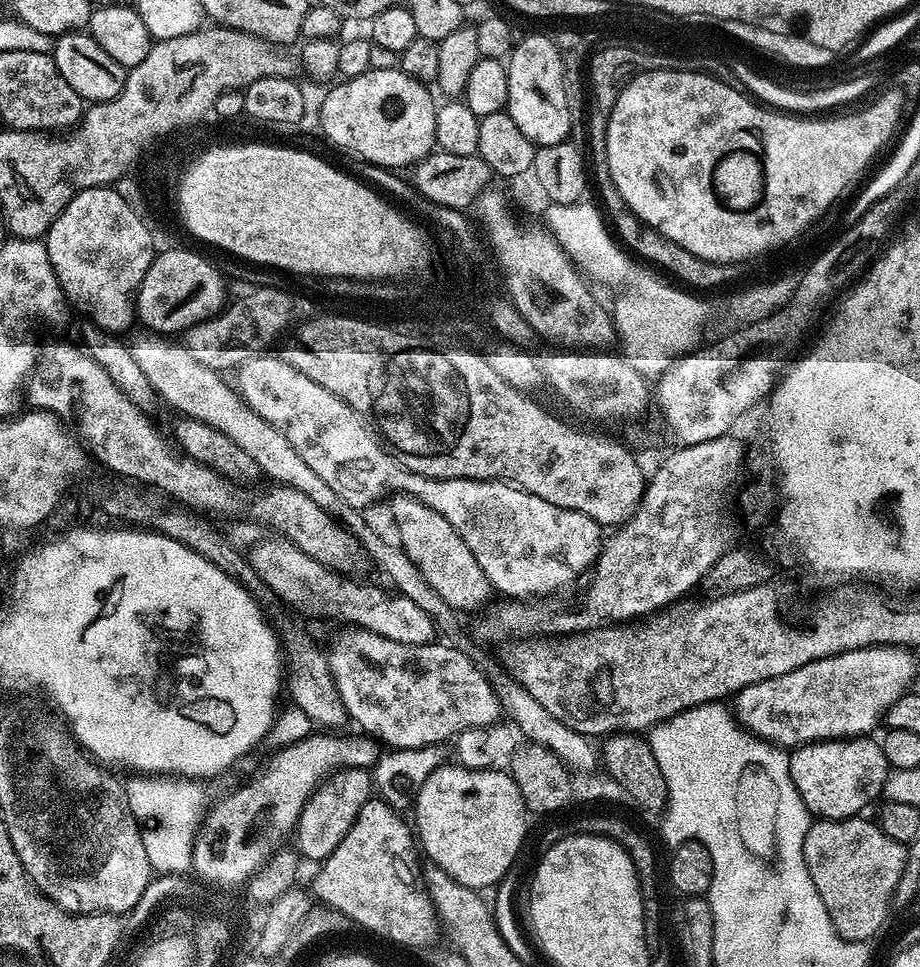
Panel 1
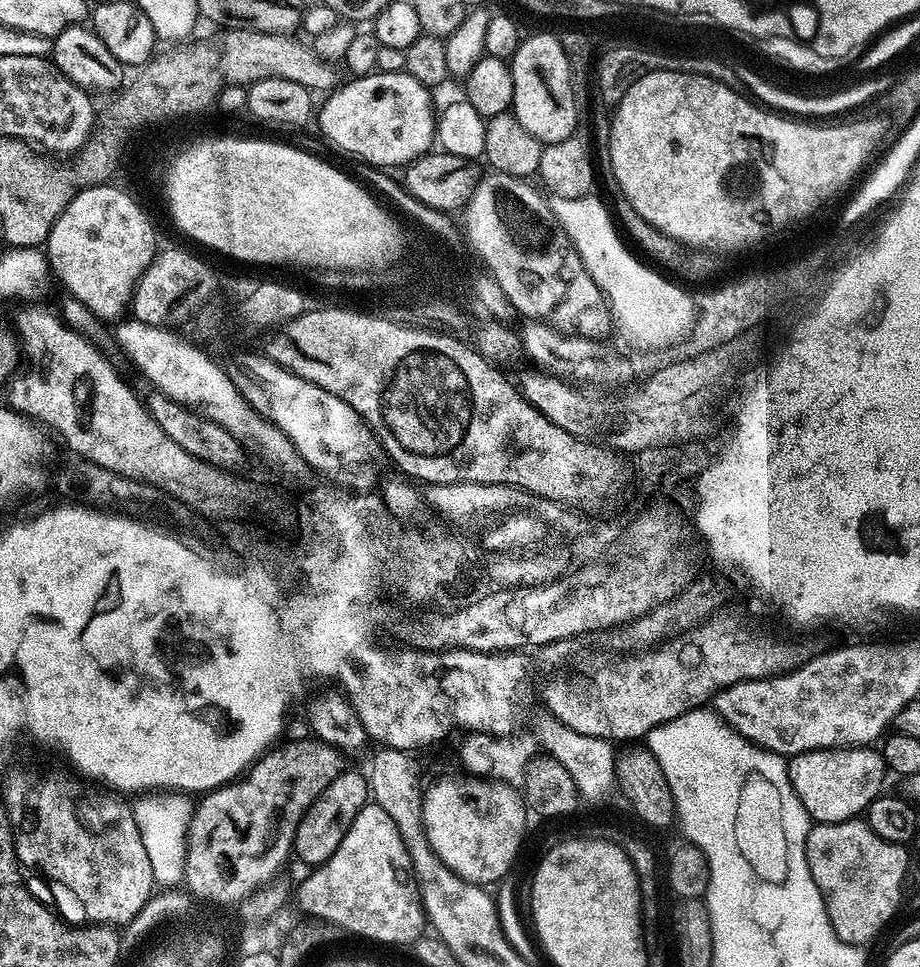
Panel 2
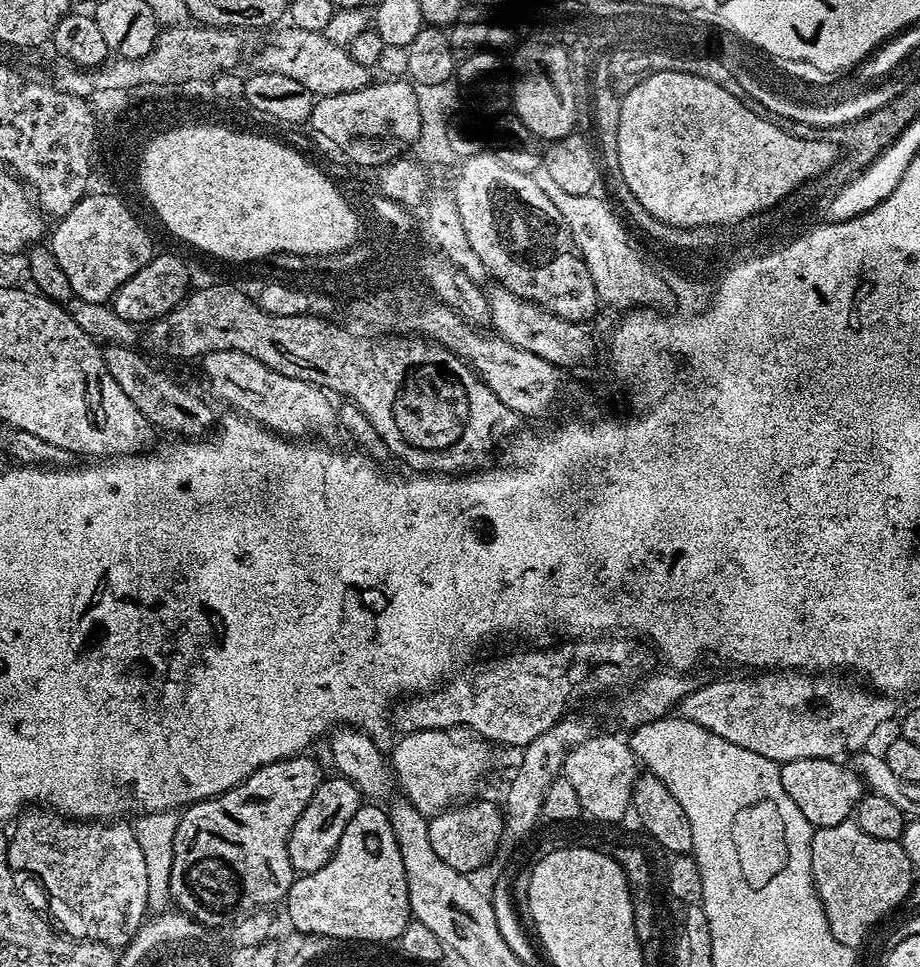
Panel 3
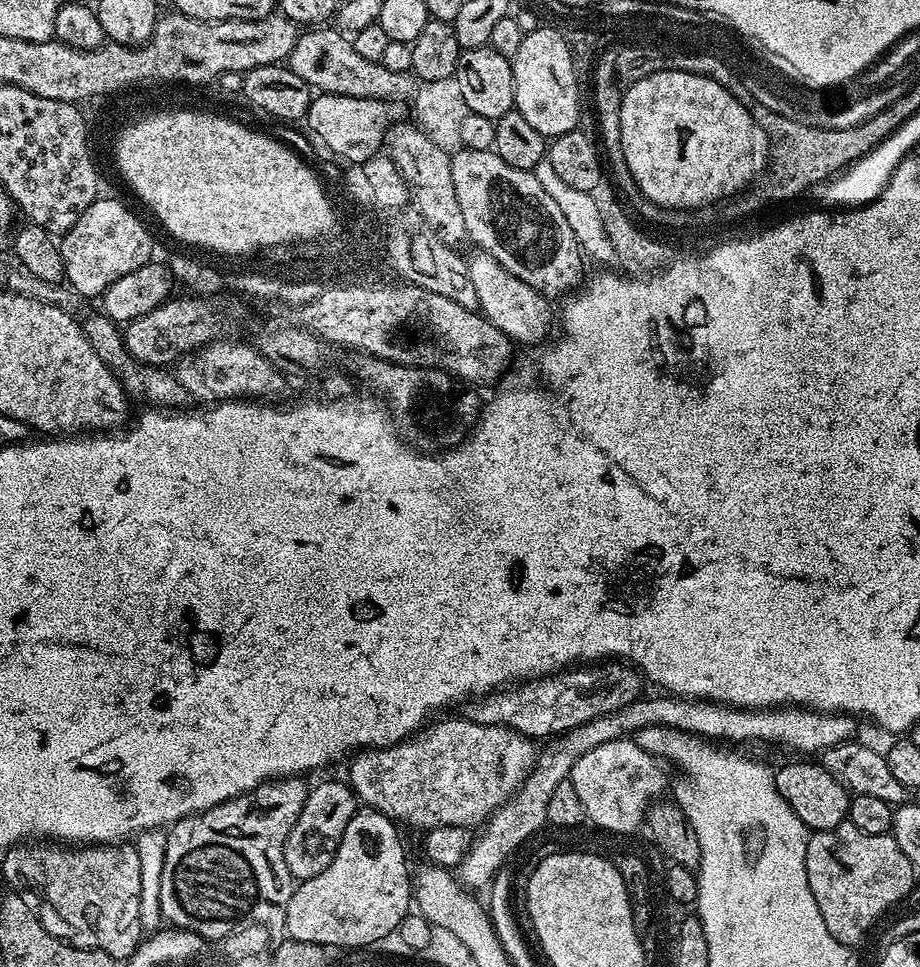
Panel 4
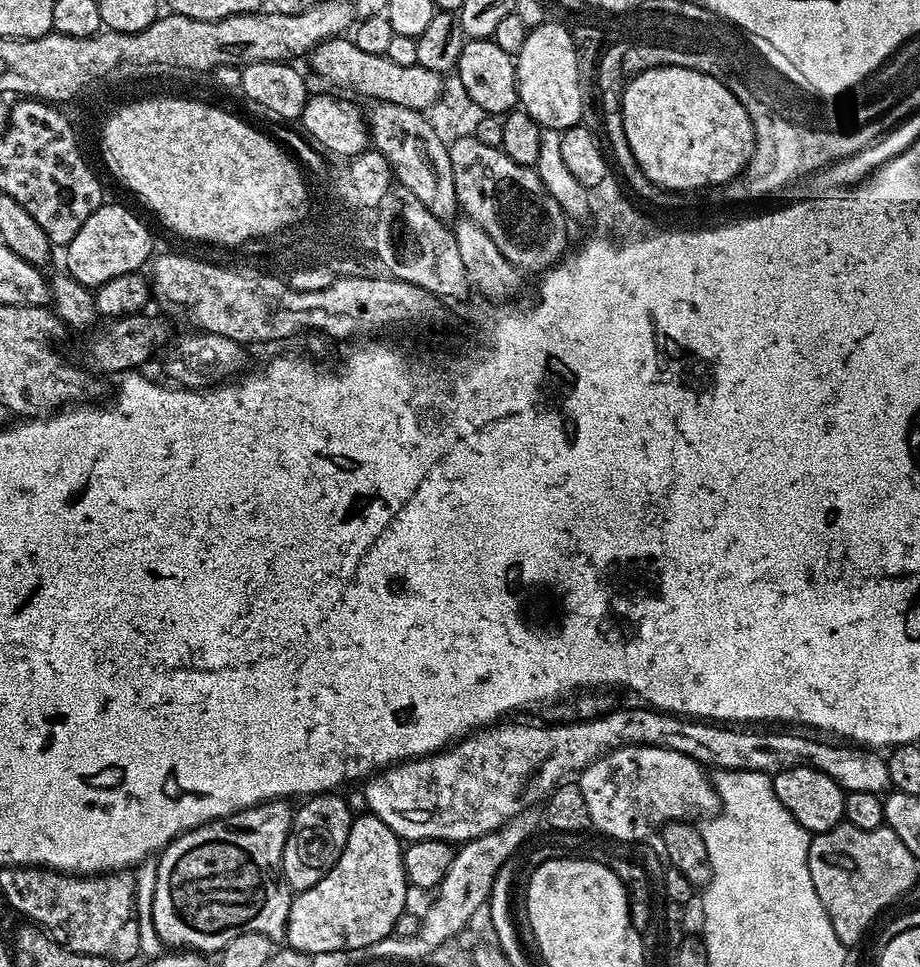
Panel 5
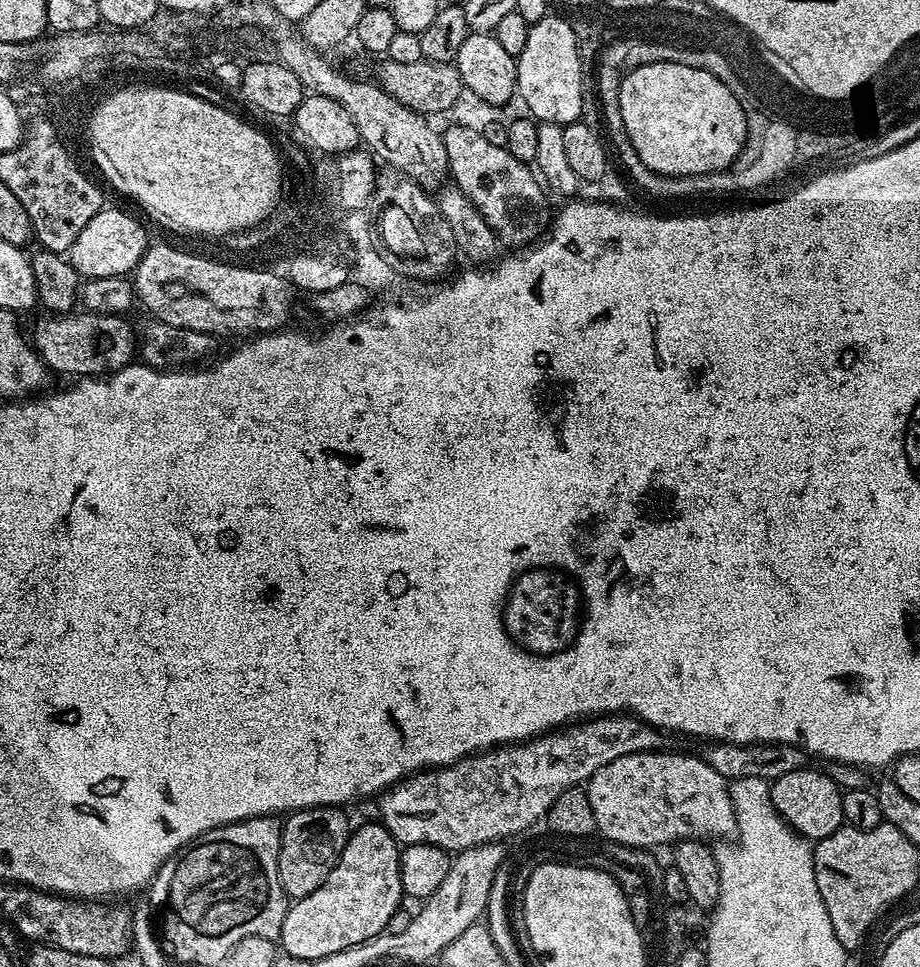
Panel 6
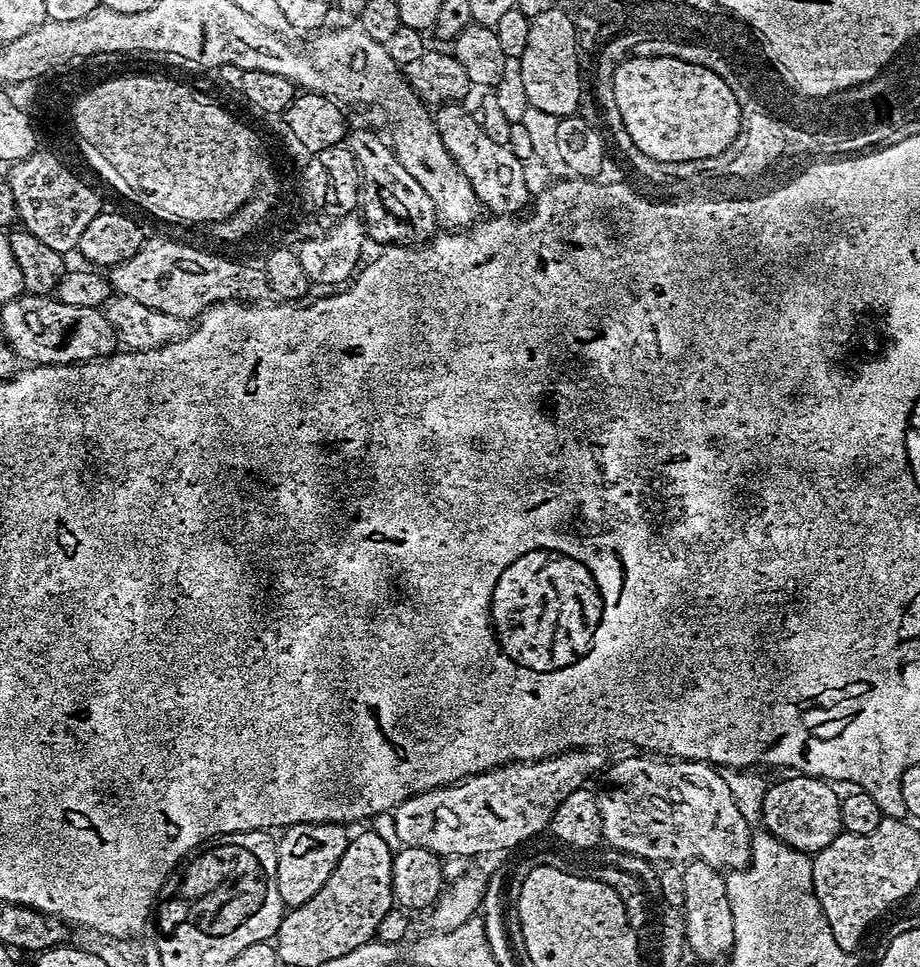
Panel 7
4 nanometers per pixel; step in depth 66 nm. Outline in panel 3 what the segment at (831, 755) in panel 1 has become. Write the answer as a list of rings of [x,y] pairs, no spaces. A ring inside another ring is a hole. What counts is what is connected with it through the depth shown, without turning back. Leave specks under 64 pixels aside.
[[[799,758],[780,765],[782,787],[794,798],[794,806],[806,814],[813,829],[838,826],[855,813],[856,804],[865,795],[864,781],[855,768],[839,759]]]

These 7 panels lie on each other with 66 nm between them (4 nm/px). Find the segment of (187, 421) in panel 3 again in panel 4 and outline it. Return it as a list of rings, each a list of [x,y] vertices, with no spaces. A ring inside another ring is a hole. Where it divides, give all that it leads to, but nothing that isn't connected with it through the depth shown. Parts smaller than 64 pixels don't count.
[[[103,314],[83,317],[82,327],[90,346],[94,346],[94,354],[102,358],[107,368],[111,368],[116,379],[124,387],[125,393],[133,401],[148,399],[156,410],[184,410],[189,407],[190,397],[186,386],[178,382],[178,378],[167,367],[154,364],[139,364],[132,355],[124,349],[124,338],[121,329],[110,317]]]

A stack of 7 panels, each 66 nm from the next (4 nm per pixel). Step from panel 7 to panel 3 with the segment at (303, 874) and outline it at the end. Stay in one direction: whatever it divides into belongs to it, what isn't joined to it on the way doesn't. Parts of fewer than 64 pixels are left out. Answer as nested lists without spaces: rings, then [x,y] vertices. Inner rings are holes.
[[[332,774],[329,780],[328,777],[321,779],[318,790],[314,790],[314,798],[310,798],[298,822],[294,822],[294,830],[288,839],[288,857],[297,873],[322,870],[322,866],[330,862],[342,833],[346,831],[346,825],[350,823],[350,818],[354,818],[354,814],[358,814],[361,803],[360,789],[355,788],[344,776]]]

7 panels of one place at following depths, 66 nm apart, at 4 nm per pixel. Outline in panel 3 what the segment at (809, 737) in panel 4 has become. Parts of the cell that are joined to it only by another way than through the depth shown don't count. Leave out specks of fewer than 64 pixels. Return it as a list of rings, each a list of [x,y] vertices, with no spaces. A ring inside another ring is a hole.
[[[764,672],[754,678],[726,678],[702,687],[695,687],[680,701],[679,715],[704,729],[718,734],[728,742],[751,750],[778,764],[799,758],[837,759],[843,755],[863,751],[878,728],[886,723],[896,710],[889,695],[854,686],[834,674],[807,674],[804,672]]]

